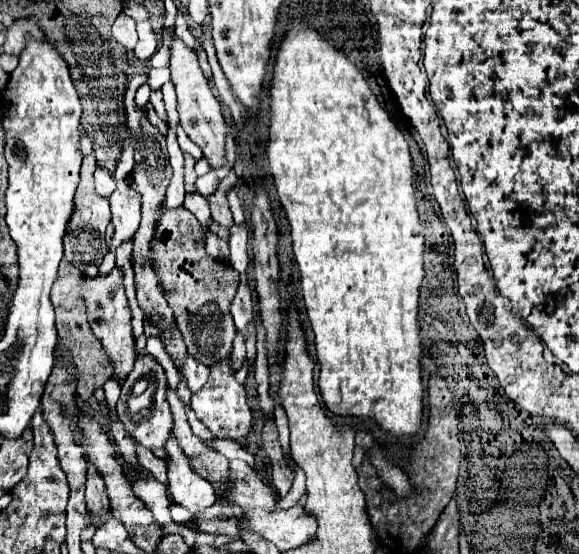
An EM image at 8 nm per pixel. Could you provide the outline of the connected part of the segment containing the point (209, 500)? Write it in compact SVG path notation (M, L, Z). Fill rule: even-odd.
M173 434L167 440L165 450L169 454L168 490L173 494L173 500L190 512L209 508L217 500L213 486L189 468L187 456L179 450L179 444Z

